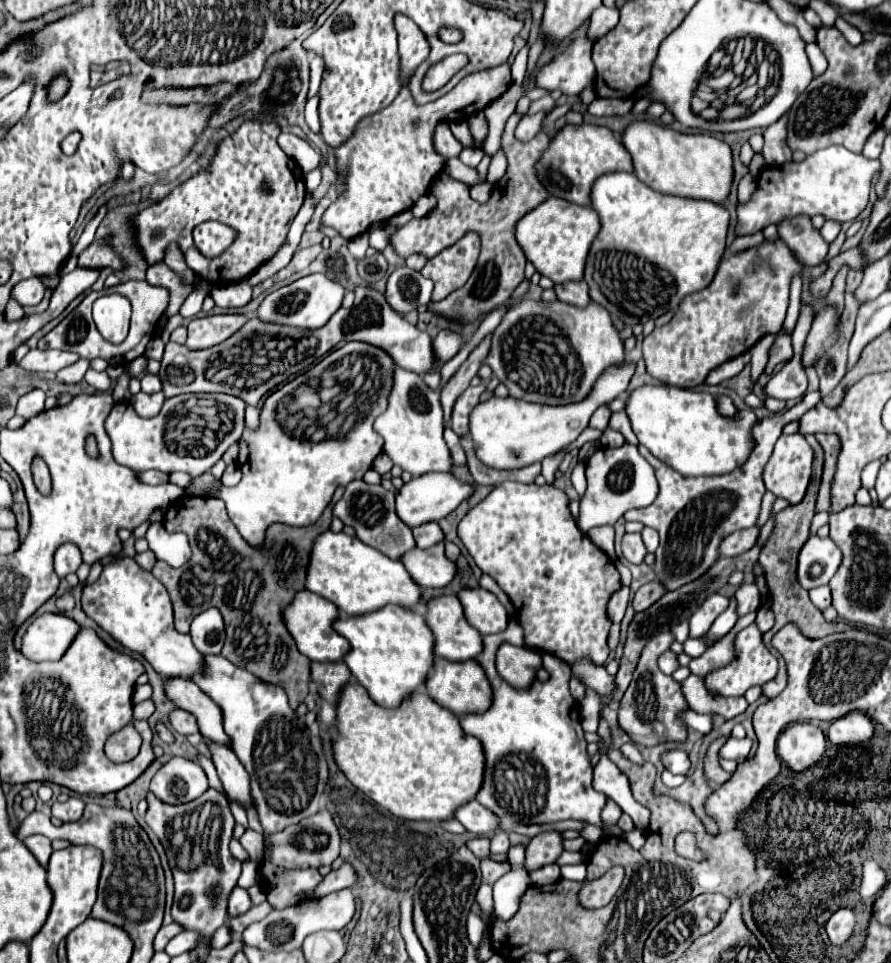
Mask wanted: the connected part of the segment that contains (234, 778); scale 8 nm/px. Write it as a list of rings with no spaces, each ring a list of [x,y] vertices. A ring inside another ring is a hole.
[[[207,741],[207,745],[211,747],[213,763],[217,767],[217,773],[227,797],[239,803],[243,809],[245,807],[255,809],[255,799],[251,795],[251,779],[245,767],[239,763],[237,755],[229,747],[219,747],[217,743],[211,743],[211,741]]]

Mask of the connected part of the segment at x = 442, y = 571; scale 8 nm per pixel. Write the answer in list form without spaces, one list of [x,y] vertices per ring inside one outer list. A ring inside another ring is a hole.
[[[439,543],[431,549],[409,551],[403,559],[409,575],[423,587],[447,587],[457,577],[457,565],[447,559],[445,545]]]

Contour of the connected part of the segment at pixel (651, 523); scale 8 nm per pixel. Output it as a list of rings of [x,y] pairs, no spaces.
[[[811,391],[793,409],[781,411],[767,419],[757,421],[755,451],[751,453],[751,459],[739,471],[733,471],[731,475],[687,479],[679,475],[677,471],[671,471],[665,463],[659,463],[659,459],[655,459],[651,451],[639,445],[639,453],[655,469],[655,475],[659,481],[659,495],[649,507],[631,509],[623,517],[625,521],[641,521],[643,525],[659,531],[661,545],[655,551],[655,557],[657,557],[655,575],[667,589],[679,589],[681,585],[695,581],[717,559],[717,547],[723,537],[739,529],[749,529],[757,523],[759,511],[761,511],[761,499],[763,499],[763,467],[767,465],[767,459],[773,453],[775,441],[779,439],[783,425],[805,415],[813,405],[817,405],[817,401],[821,401],[821,393]]]

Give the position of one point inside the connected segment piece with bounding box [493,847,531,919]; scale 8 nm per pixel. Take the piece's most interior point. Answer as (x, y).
(507, 891)

